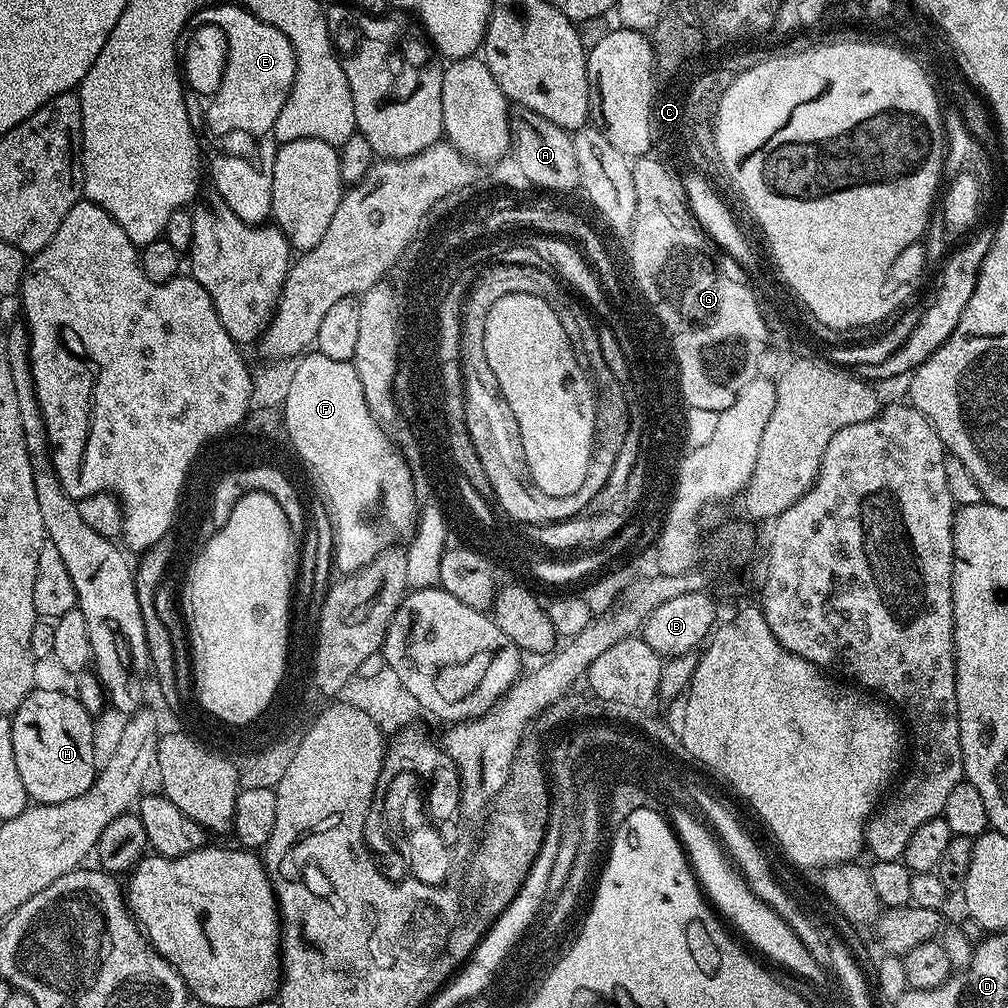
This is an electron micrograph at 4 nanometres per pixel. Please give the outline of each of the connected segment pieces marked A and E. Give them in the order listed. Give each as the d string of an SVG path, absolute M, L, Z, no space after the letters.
M519 106L509 111L508 125L512 135L511 159L537 189L564 192L567 188L575 189L579 185L578 158L574 154L572 136L565 129L554 126L554 122L542 118L542 114L534 114L534 110Z
M237 3L210 4L201 8L195 15L197 23L209 23L219 26L228 38L226 72L217 96L211 97L204 112L202 124L202 142L205 161L216 160L216 156L256 156L260 148L277 148L275 136L277 114L281 112L285 98L296 79L296 52L290 46L289 39L277 27L262 22L256 15L250 14Z

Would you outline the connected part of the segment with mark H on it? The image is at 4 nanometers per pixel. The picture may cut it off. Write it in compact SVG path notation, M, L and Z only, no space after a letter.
M34 687L28 697L10 716L12 722L12 745L14 746L14 766L18 766L18 778L26 786L29 801L37 804L57 804L70 802L90 790L98 775L96 764L96 728L92 725L93 713L80 705L75 695L58 690L42 690Z

